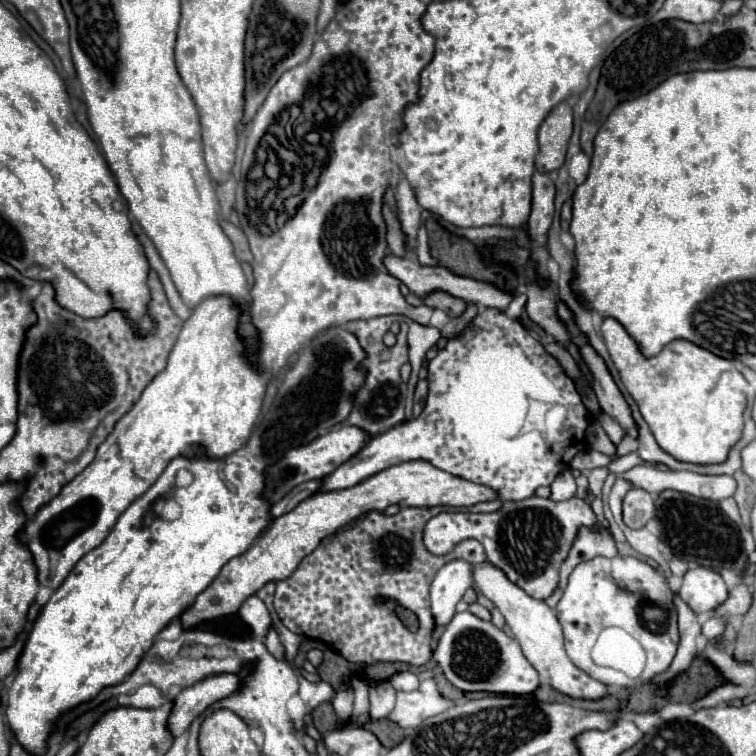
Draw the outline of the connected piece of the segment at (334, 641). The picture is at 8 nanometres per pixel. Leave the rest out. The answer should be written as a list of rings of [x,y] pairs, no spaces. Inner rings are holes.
[[[403,508],[393,516],[369,512],[347,528],[321,540],[315,552],[305,556],[289,578],[277,582],[275,610],[281,622],[295,634],[323,638],[349,662],[371,664],[383,660],[423,666],[431,660],[429,642],[435,624],[429,604],[429,584],[435,572],[457,558],[463,558],[473,566],[485,560],[485,550],[477,540],[463,540],[445,556],[433,556],[425,550],[421,540],[425,522],[439,512],[453,510],[463,508]],[[377,596],[387,596],[391,602],[377,604]],[[395,604],[401,604],[419,616],[417,632],[407,632],[393,614]]]

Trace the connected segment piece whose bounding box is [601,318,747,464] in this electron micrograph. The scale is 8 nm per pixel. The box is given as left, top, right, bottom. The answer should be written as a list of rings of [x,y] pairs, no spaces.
[[[603,318],[601,332],[603,332],[605,346],[611,354],[611,360],[618,370],[621,382],[631,398],[637,402],[659,446],[683,462],[693,462],[693,464],[723,462],[727,458],[729,448],[741,436],[743,410],[747,402],[745,400],[747,382],[737,370],[737,366],[731,360],[715,356],[713,352],[689,340],[673,340],[657,356],[645,358],[643,352],[639,350],[639,344],[629,336],[629,332],[615,318]]]

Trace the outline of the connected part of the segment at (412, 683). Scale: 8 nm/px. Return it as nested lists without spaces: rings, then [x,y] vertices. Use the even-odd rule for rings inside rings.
[[[397,672],[389,678],[389,682],[395,690],[401,690],[401,692],[411,692],[419,686],[419,680],[413,672]]]

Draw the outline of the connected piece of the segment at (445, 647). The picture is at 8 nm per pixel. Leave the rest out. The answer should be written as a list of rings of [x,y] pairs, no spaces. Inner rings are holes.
[[[469,610],[455,614],[445,626],[433,658],[443,668],[445,678],[463,692],[485,690],[495,694],[531,694],[539,686],[537,670],[529,664],[517,640],[509,638],[491,622],[477,618]]]

